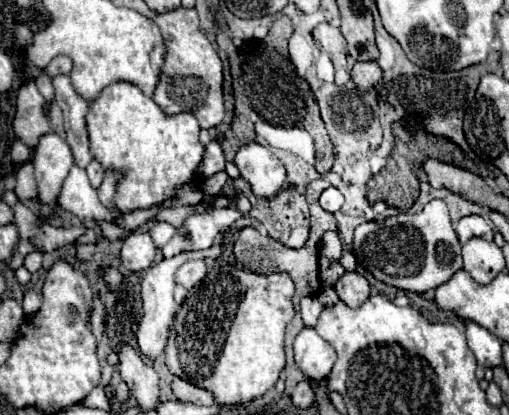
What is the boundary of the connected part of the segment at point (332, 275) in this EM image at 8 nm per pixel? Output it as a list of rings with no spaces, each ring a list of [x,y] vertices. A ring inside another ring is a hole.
[[[332,264],[328,270],[324,270],[324,272],[320,272],[320,280],[324,282],[324,284],[328,284],[328,286],[334,286],[336,282],[338,282],[338,278],[344,274],[346,270],[344,270],[344,266],[342,264]]]

